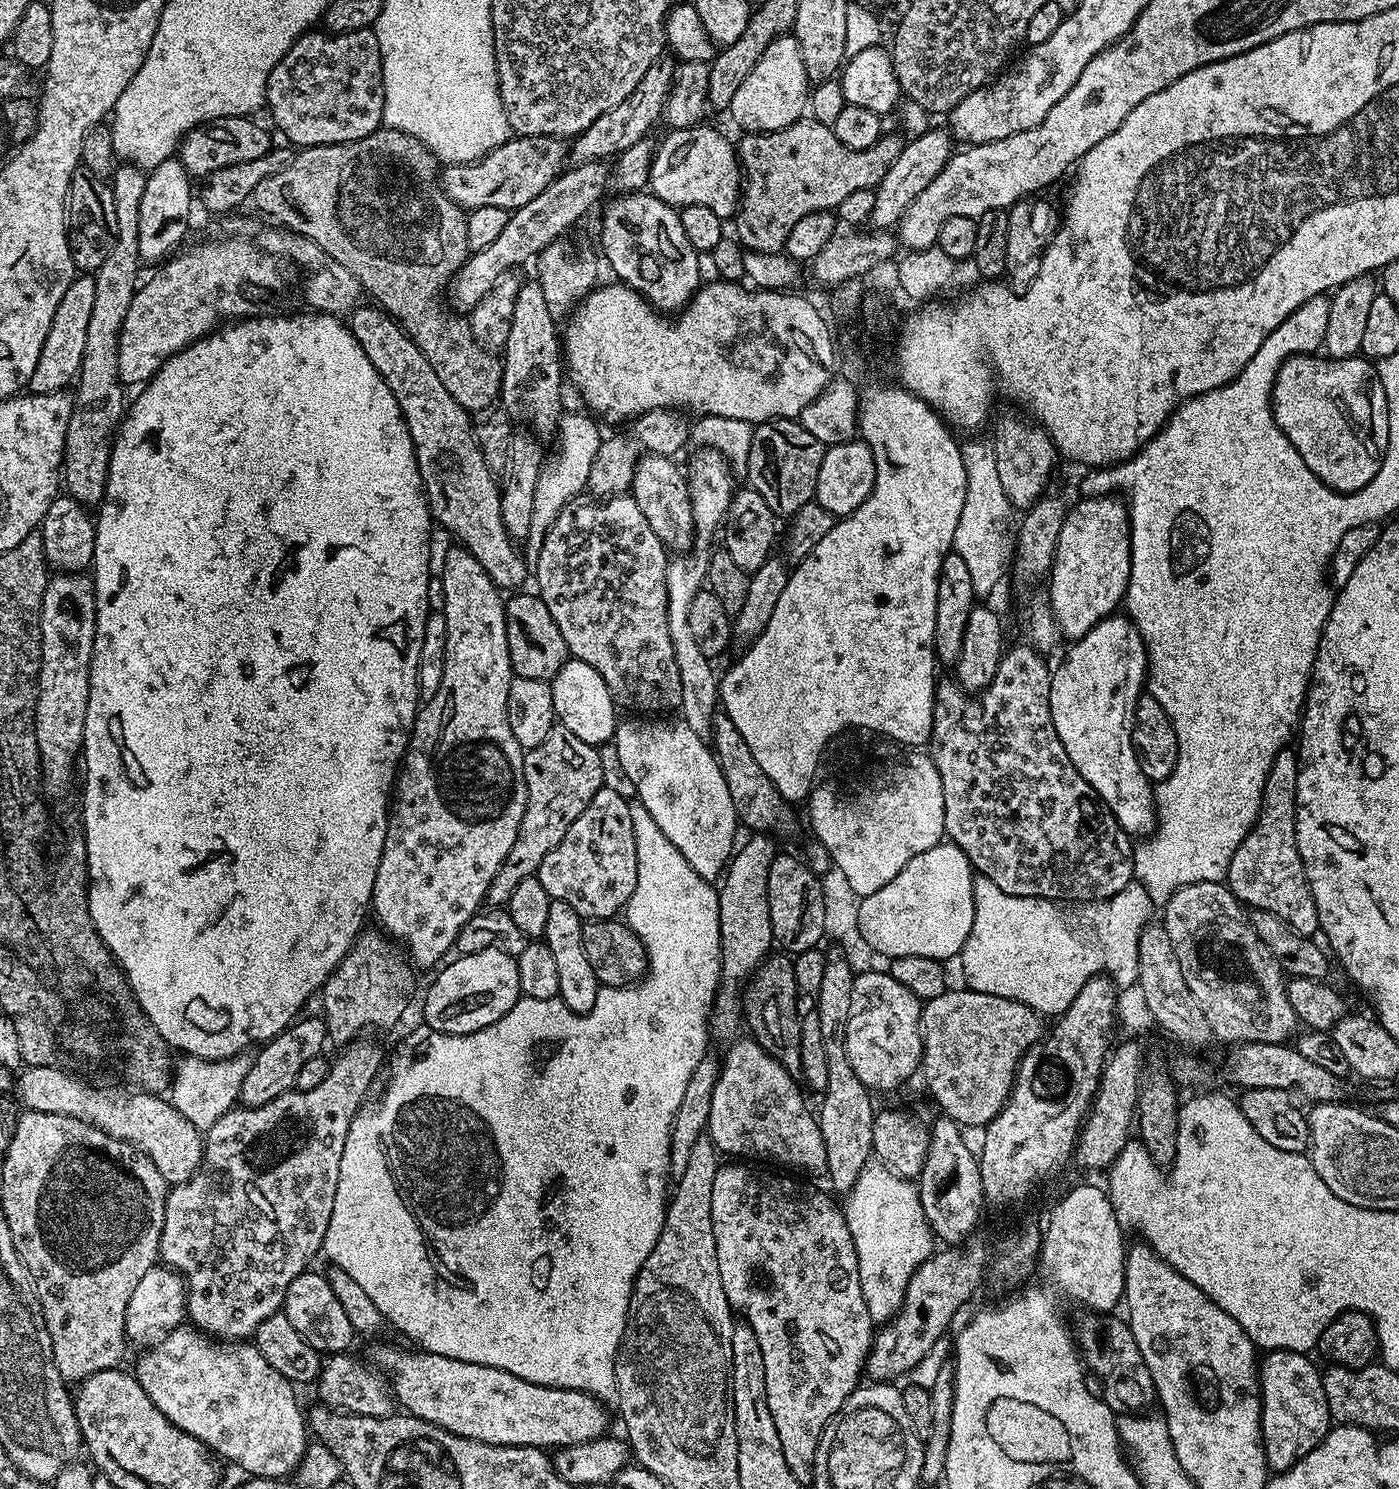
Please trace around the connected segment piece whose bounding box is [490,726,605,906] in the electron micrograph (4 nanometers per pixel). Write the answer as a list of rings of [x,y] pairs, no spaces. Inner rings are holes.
[[[562,726],[548,735],[544,744],[529,748],[524,754],[524,781],[528,784],[528,809],[520,823],[520,833],[510,850],[508,859],[492,883],[490,893],[493,905],[507,905],[514,886],[522,878],[539,873],[542,858],[566,838],[566,830],[590,806],[594,794],[605,783],[604,764],[593,745],[582,742],[574,733]]]

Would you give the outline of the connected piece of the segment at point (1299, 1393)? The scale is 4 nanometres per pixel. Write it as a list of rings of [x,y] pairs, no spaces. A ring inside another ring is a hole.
[[[1272,1350],[1265,1356],[1268,1357],[1263,1357],[1258,1368],[1260,1438],[1269,1469],[1283,1470],[1295,1466],[1324,1441],[1333,1419],[1321,1381],[1322,1372],[1307,1360],[1305,1353]]]

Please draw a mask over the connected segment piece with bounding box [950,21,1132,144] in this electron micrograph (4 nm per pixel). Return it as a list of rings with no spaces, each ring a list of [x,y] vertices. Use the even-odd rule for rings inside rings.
[[[1063,21],[1058,30],[1042,43],[1031,45],[1028,56],[1019,64],[1004,74],[1000,81],[971,92],[966,99],[952,110],[951,135],[957,140],[964,140],[966,144],[985,144],[994,140],[1010,137],[1014,133],[1026,129],[1036,128],[1045,120],[1049,110],[1062,100],[1070,89],[1076,85],[1081,77],[1082,70],[1090,61],[1104,51],[1105,48],[1115,45],[1116,41],[1125,36],[1132,27],[1129,24],[1067,24]]]

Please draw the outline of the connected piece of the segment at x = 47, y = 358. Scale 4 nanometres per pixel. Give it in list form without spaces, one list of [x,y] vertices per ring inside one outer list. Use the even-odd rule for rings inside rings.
[[[90,274],[77,275],[67,287],[62,301],[55,311],[54,322],[51,323],[50,334],[47,335],[38,366],[35,367],[28,388],[35,395],[53,395],[68,385],[84,366],[86,330],[89,328],[90,313],[94,306],[94,286],[96,279]]]

